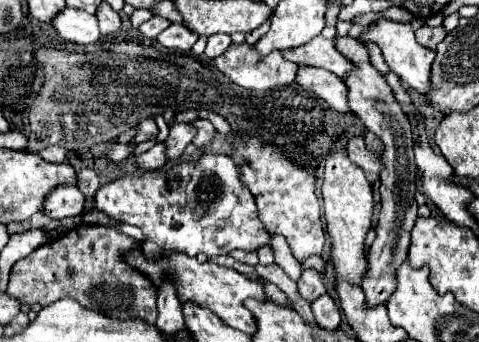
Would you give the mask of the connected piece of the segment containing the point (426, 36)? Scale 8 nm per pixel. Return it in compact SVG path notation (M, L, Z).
M423 24L423 26L415 32L415 36L417 36L417 42L419 42L421 46L425 46L425 48L429 48L429 50L435 50L437 44L445 38L445 30L443 30L443 26L429 28L429 26Z

